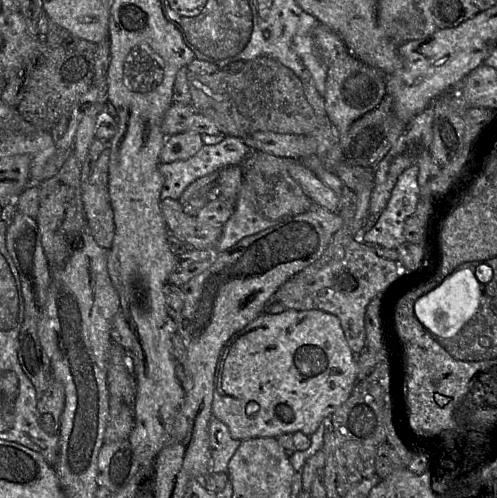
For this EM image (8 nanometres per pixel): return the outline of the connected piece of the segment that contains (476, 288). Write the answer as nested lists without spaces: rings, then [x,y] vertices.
[[[455,269],[436,288],[420,297],[414,304],[419,322],[434,336],[451,338],[477,312],[480,304],[480,284],[471,269]]]

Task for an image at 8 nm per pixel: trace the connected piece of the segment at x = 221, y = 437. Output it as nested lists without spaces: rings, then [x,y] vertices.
[[[214,417],[209,422],[208,431],[212,455],[211,472],[228,473],[229,462],[243,440],[233,439],[228,427]]]

